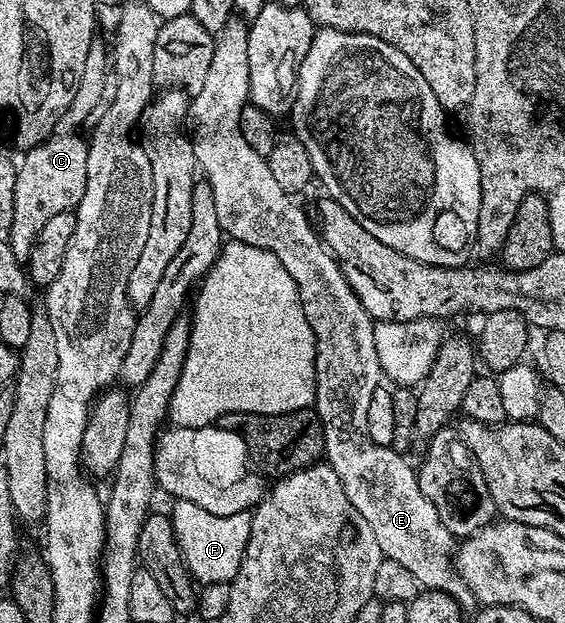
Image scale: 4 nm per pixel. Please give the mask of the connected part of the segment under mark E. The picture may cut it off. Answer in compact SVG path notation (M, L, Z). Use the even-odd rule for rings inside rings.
M241 17L228 19L221 31L216 32L211 67L207 69L207 77L203 80L203 89L192 92L189 101L187 134L193 143L200 174L209 182L209 191L213 194L211 214L219 221L222 232L232 242L255 245L259 249L275 253L275 257L279 257L279 265L283 265L287 273L291 273L291 281L295 281L297 286L297 301L301 304L303 317L307 317L307 325L311 325L311 333L315 337L315 410L322 425L325 446L323 459L331 465L331 469L335 469L339 482L343 484L343 493L347 493L351 505L355 505L363 521L371 525L371 533L375 533L375 541L379 541L382 556L391 561L399 561L399 565L405 566L415 576L418 588L442 591L456 603L472 604L473 592L462 581L455 566L455 536L445 528L443 521L439 521L435 505L431 505L431 501L423 497L414 464L409 464L409 459L404 454L393 451L391 447L375 445L375 441L371 441L371 435L367 433L367 409L371 402L371 393L375 393L375 389L383 383L373 332L375 321L369 316L367 309L363 309L351 285L347 285L339 265L333 260L328 247L322 243L310 216L308 219L304 209L297 204L298 200L288 195L275 182L268 158L255 153L255 149L247 145L241 132L239 117L249 103L248 36L249 28L246 20Z

